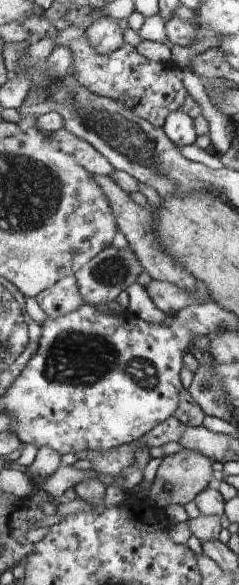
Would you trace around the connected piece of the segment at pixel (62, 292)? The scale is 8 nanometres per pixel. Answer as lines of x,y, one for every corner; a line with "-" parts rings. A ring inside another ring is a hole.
74,275
60,279
53,287
35,297
35,300
47,316
53,319
66,316
85,304
78,279

